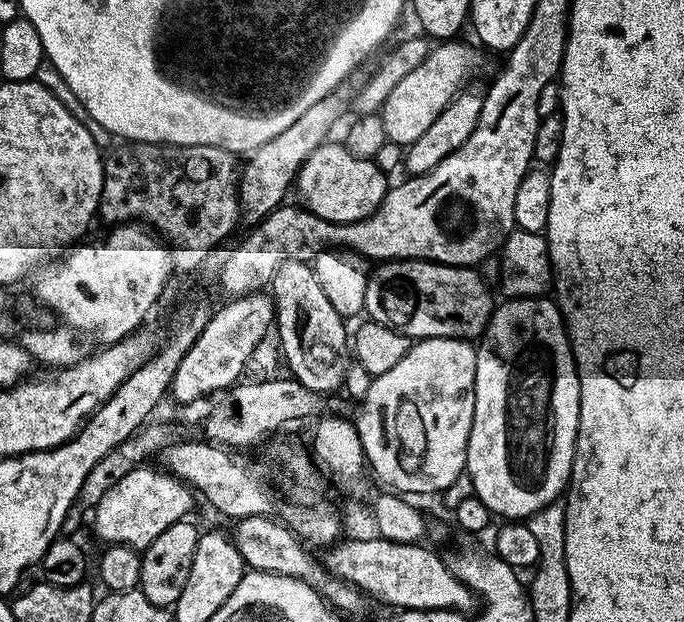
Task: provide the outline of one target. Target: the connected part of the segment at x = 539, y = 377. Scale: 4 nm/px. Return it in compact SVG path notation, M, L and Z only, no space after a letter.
M528 296L524 299L505 299L505 304L495 309L488 329L479 337L476 348L476 393L474 394L474 422L468 439L466 474L472 479L472 491L497 517L520 522L534 515L557 499L567 489L572 478L572 459L576 449L576 431L580 421L580 376L576 373L576 360L564 326L560 309L551 299Z

